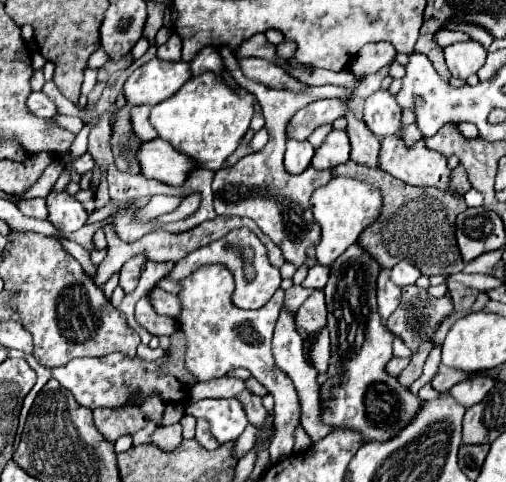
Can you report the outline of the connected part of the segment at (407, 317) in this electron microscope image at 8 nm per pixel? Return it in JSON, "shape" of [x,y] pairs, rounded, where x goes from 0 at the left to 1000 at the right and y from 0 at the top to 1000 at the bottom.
{"shape":[[[820,591],[792,600],[792,629],[781,649],[765,662],[765,683],[785,691],[812,728],[824,728],[864,666],[895,649],[895,629],[883,616],[856,620],[840,600]]]}

